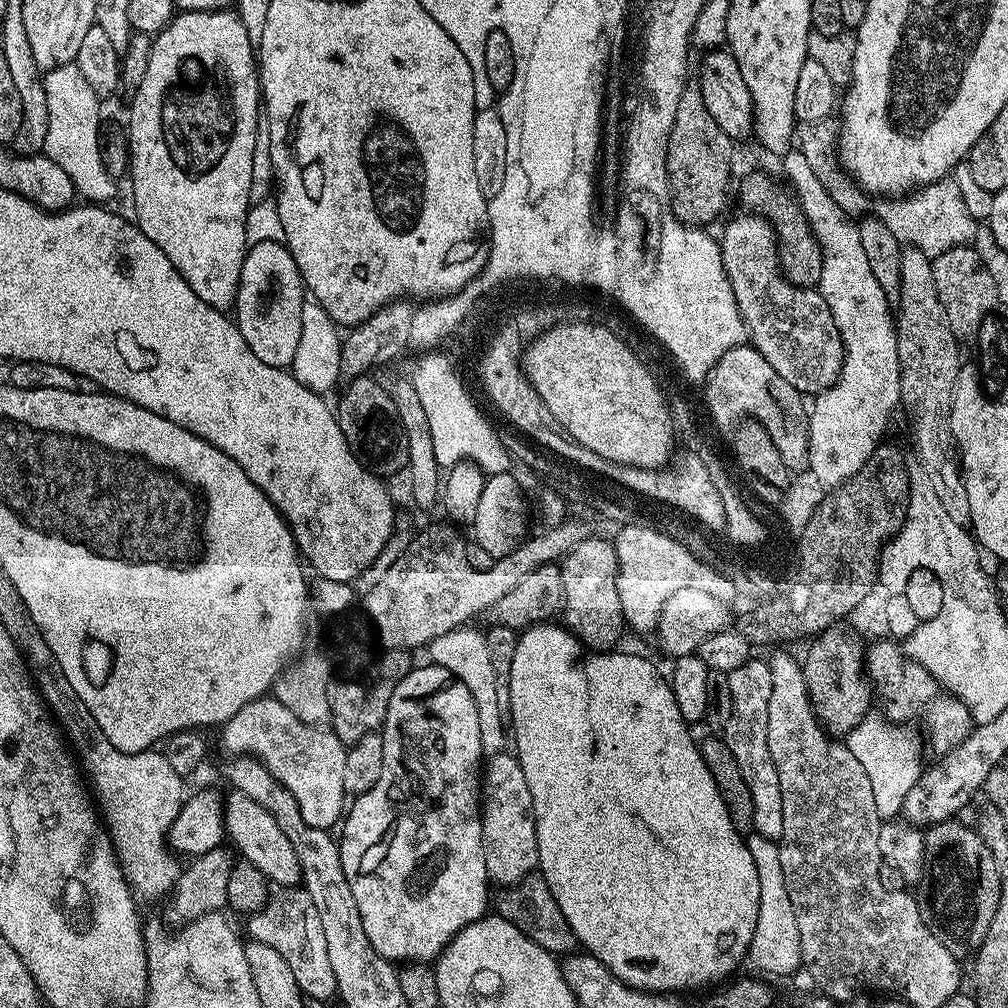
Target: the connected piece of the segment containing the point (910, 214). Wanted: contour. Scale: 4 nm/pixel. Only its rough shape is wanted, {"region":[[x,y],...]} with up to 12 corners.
{"region":[[947,176],[881,201],[897,241],[929,258],[971,245],[978,226]]}

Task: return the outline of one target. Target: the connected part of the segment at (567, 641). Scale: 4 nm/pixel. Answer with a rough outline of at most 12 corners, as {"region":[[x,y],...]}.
{"region":[[644,656],[510,664],[538,872],[643,992],[745,963],[758,866]]}

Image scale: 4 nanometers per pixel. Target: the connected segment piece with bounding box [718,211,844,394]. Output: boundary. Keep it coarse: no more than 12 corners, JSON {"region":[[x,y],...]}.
{"region":[[772,222],[718,236],[747,339],[801,394],[844,365],[816,288],[784,277]]}

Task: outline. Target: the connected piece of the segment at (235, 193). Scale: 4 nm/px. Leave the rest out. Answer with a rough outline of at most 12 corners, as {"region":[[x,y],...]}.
{"region":[[232,10],[181,11],[131,93],[130,152],[180,180],[152,240],[235,305],[262,117]]}

